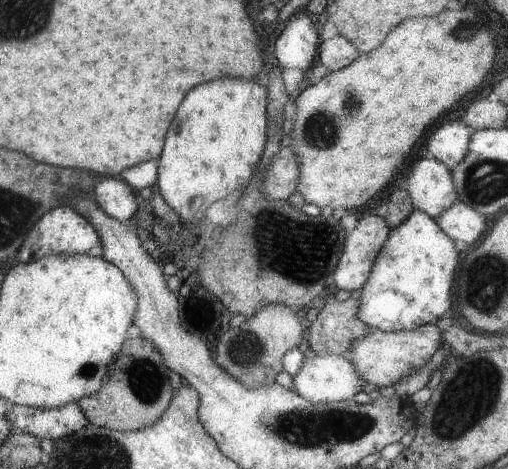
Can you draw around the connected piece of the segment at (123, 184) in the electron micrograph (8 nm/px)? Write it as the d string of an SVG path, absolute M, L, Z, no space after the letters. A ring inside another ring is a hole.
M111 176L96 185L92 197L106 214L127 223L137 211L133 188L121 177Z

